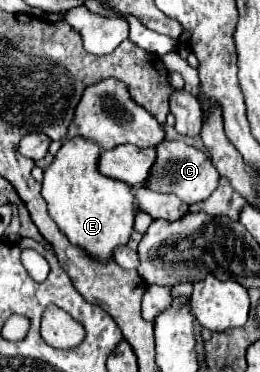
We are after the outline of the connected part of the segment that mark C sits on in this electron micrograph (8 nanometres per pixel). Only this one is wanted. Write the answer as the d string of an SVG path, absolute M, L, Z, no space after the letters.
M164 140L154 150L156 150L156 162L150 168L150 176L144 182L144 188L160 192L160 194L176 194L186 204L202 202L216 190L220 174L216 174L216 168L212 166L210 158L198 148L188 146L184 142Z

